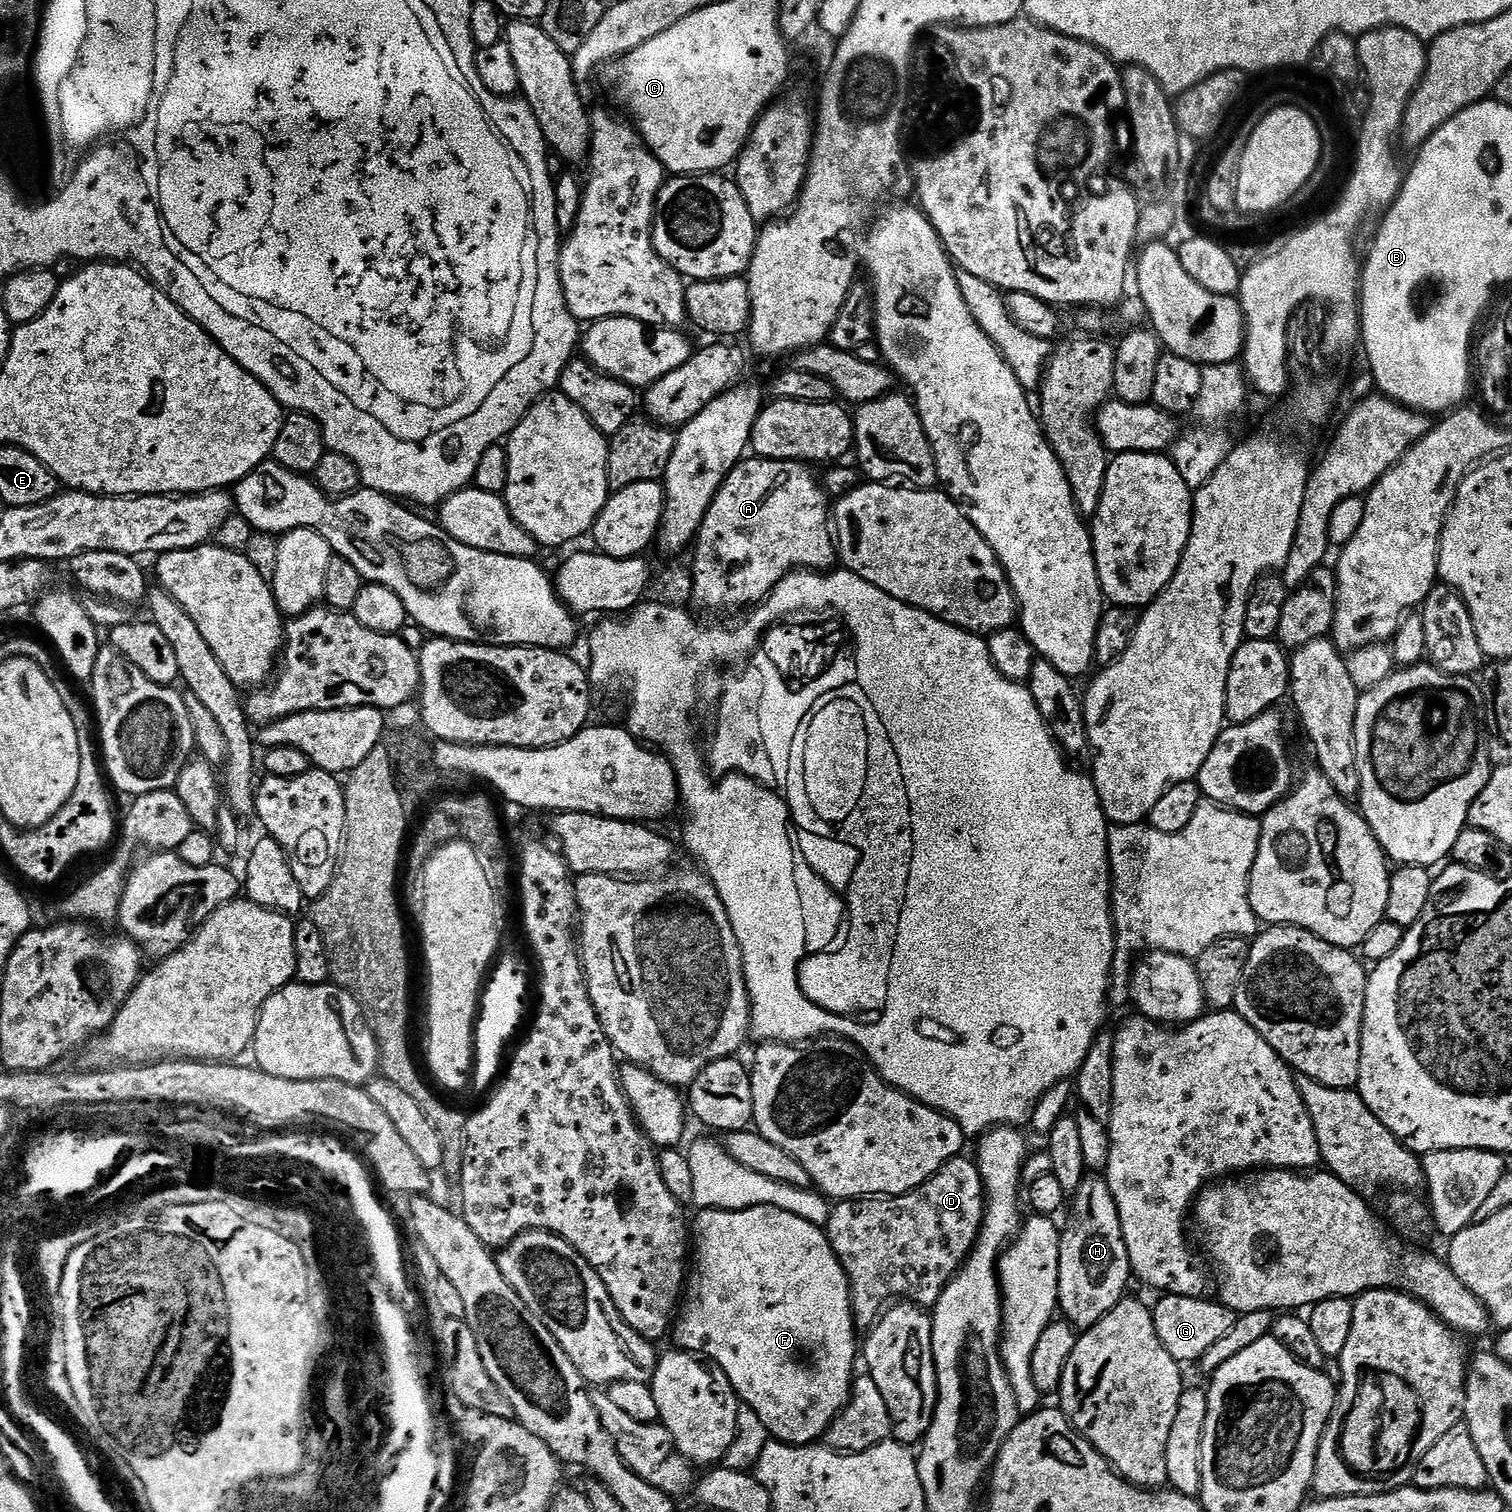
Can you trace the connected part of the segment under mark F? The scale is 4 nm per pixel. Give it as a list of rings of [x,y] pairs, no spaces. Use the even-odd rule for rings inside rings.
[[[773,1204],[740,1210],[705,1208],[695,1214],[696,1221],[693,1219],[690,1224],[690,1268],[696,1273],[687,1277],[682,1307],[674,1320],[675,1347],[699,1354],[718,1365],[726,1378],[730,1378],[736,1395],[747,1407],[754,1409],[758,1418],[762,1418],[762,1426],[766,1426],[771,1439],[797,1446],[815,1445],[827,1432],[837,1414],[847,1406],[848,1398],[852,1394],[854,1373],[857,1371],[856,1360],[858,1364],[858,1329],[852,1316],[852,1285],[848,1283],[848,1275],[844,1273],[842,1262],[838,1262],[830,1246],[827,1231],[821,1225],[806,1222],[806,1218],[798,1218],[798,1214],[790,1214],[790,1210],[778,1210],[778,1206]]]

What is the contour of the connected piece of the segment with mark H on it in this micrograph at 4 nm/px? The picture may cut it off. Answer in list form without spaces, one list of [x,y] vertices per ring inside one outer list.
[[[1100,1174],[1085,1175],[1080,1188],[1071,1197],[1067,1209],[1068,1221],[1062,1224],[1060,1233],[1060,1269],[1058,1270],[1058,1312],[1077,1330],[1093,1328],[1120,1300],[1125,1299],[1128,1280],[1133,1279],[1126,1242],[1122,1238],[1122,1222],[1118,1218],[1118,1206],[1114,1206],[1114,1194],[1110,1194],[1107,1179]]]

